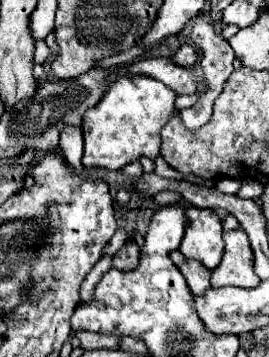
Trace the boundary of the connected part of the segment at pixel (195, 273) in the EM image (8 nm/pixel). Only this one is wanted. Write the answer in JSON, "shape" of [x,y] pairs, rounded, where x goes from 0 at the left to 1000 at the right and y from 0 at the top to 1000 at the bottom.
{"shape":[[[665,700],[636,706],[636,728],[673,756],[673,768],[695,779],[695,796],[725,829],[747,829],[755,818],[770,818],[770,807],[784,807],[784,796],[777,796],[784,762],[747,734],[688,723]]]}

